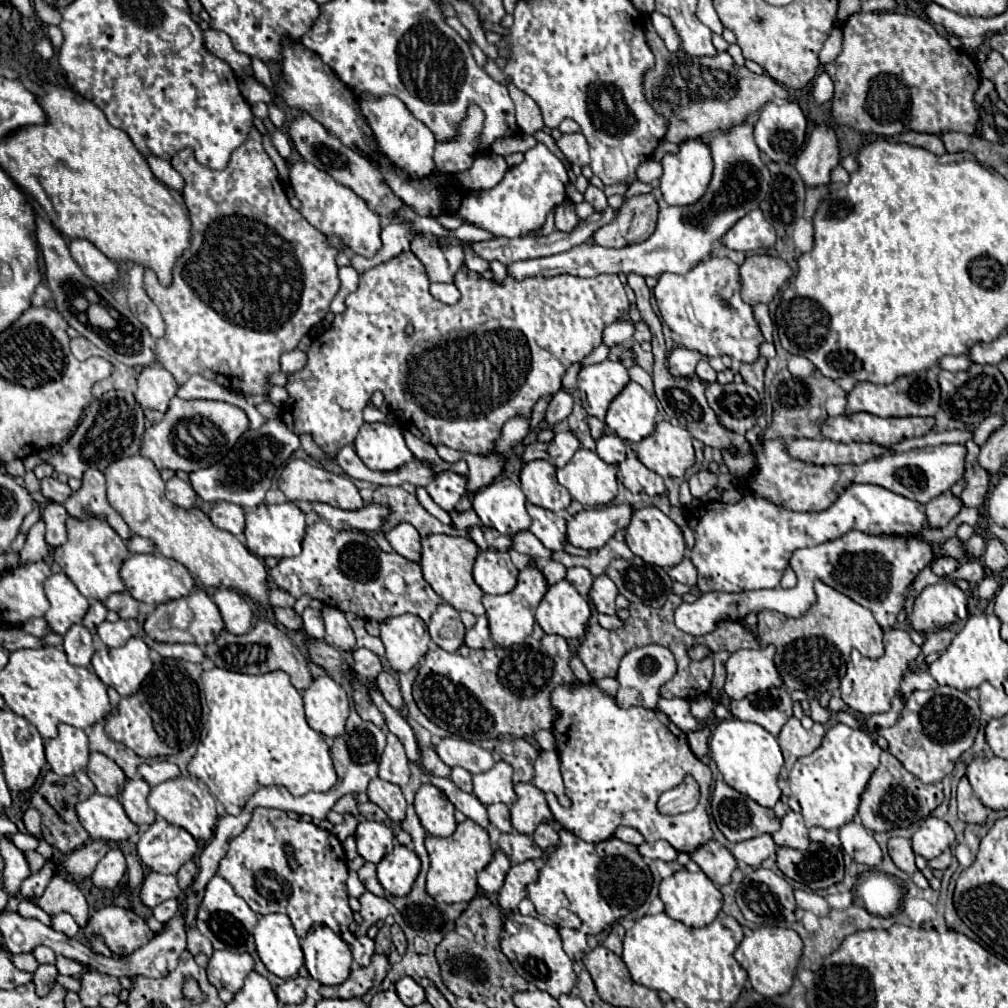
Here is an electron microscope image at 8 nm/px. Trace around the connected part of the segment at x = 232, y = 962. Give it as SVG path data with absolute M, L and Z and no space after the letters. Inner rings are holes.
M214 951L206 967L208 979L218 989L224 987L232 993L242 989L244 979L252 969L254 969L254 959L248 953L230 953L230 951Z

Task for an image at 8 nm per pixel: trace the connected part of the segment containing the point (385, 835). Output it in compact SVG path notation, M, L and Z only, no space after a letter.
M362 821L356 829L356 843L358 853L366 861L380 863L380 859L384 859L384 855L388 855L388 851L392 851L394 847L394 833L384 823Z

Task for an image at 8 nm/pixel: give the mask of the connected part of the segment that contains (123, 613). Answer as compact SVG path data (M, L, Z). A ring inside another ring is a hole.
M128 591L112 593L102 603L108 607L108 611L118 613L122 619L130 619L130 617L136 617L138 615L138 601L132 599L132 595Z

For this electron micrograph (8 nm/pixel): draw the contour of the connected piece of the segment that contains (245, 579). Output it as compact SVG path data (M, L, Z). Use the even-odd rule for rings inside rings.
M142 455L124 457L106 467L106 491L108 503L124 517L130 529L146 539L152 539L164 557L180 561L190 573L194 573L206 587L234 587L246 597L254 599L258 605L268 607L268 583L266 567L262 559L250 553L234 535L220 531L212 525L206 513L200 509L176 507L164 495L164 481L160 471L150 459Z

